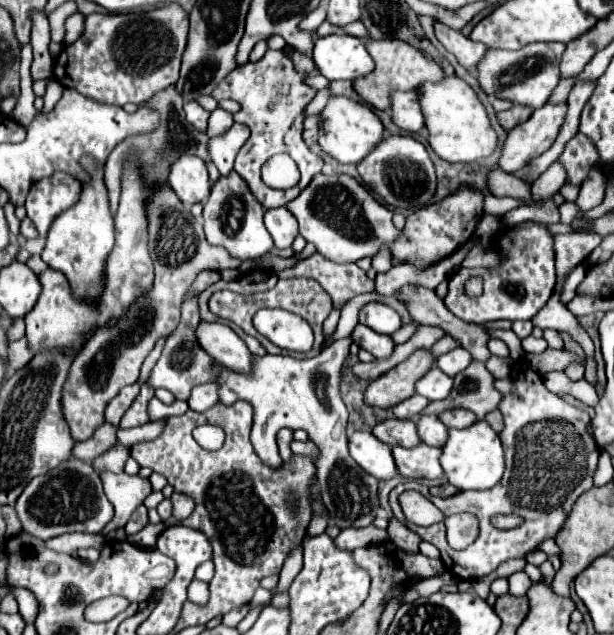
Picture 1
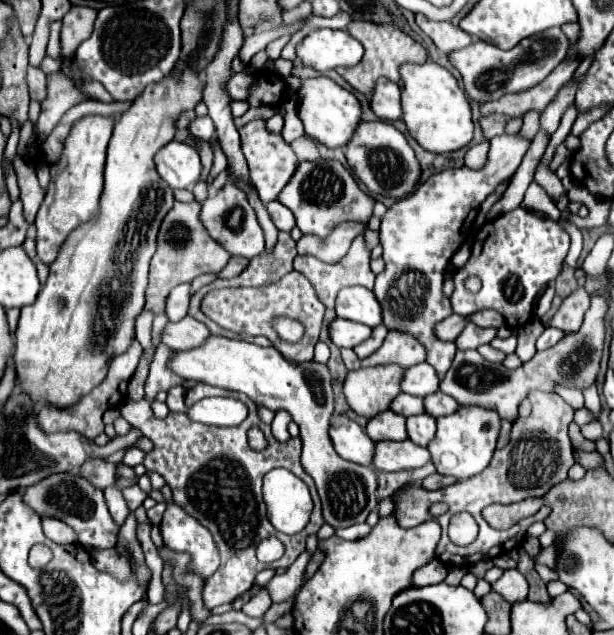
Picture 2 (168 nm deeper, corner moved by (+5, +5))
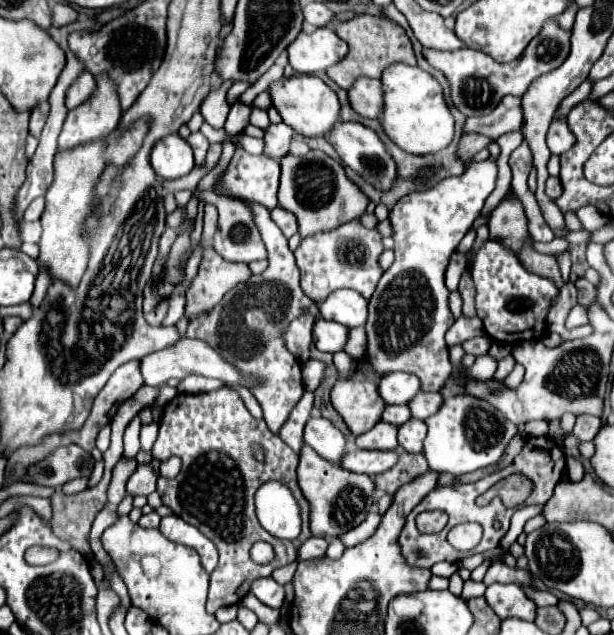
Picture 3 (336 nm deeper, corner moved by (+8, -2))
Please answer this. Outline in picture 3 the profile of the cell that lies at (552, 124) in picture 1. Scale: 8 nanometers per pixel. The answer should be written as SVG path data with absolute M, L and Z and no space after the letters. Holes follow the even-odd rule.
M490 157L480 163L470 163L468 169L458 177L446 177L434 185L424 189L412 191L410 195L398 199L398 203L390 211L392 223L392 239L394 239L394 263L384 275L380 277L376 291L370 299L368 307L368 357L372 359L372 367L380 373L392 371L406 371L414 373L420 383L422 391L442 391L444 383L452 375L452 365L448 359L448 347L444 341L444 333L456 321L448 309L448 287L444 283L444 271L450 263L452 253L456 251L462 237L472 227L474 219L480 215L484 201L494 191L498 179L498 165L496 159Z

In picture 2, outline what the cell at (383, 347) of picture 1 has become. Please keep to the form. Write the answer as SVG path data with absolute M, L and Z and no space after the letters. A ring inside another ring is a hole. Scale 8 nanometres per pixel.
M335 318L329 324L329 338L339 348L355 348L369 336L371 336L371 328L367 328L365 324L359 324L359 322Z

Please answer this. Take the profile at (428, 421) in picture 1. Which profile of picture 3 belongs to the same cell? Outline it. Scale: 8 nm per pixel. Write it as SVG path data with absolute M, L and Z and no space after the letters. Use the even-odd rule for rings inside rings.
M410 419L398 427L398 443L408 453L422 453L422 443L426 437L426 423L420 419Z

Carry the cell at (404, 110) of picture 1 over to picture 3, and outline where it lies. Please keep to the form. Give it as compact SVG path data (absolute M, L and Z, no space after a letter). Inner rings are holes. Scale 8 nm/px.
M358 79L350 87L348 97L352 109L356 109L362 117L378 119L384 109L384 91L378 79Z

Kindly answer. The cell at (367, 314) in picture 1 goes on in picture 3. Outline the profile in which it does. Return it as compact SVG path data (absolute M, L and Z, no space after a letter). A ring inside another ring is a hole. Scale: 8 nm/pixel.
M338 289L320 305L320 315L326 321L336 321L346 327L364 327L368 319L368 301L352 289Z

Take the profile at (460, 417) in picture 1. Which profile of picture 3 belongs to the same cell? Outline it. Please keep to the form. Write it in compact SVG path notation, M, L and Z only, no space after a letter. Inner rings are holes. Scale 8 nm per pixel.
M420 391L420 395L416 395L416 399L412 399L410 403L410 411L414 419L426 421L428 417L432 417L444 403L444 397L440 393L424 393Z

